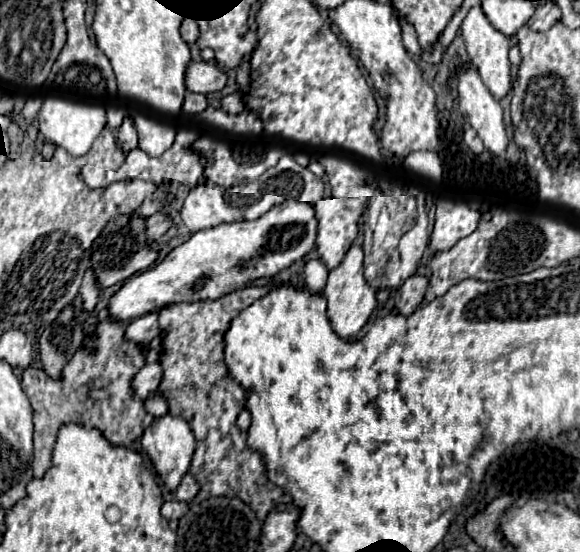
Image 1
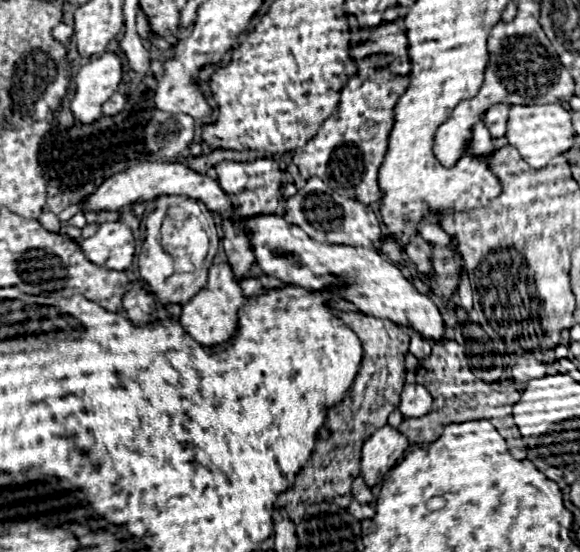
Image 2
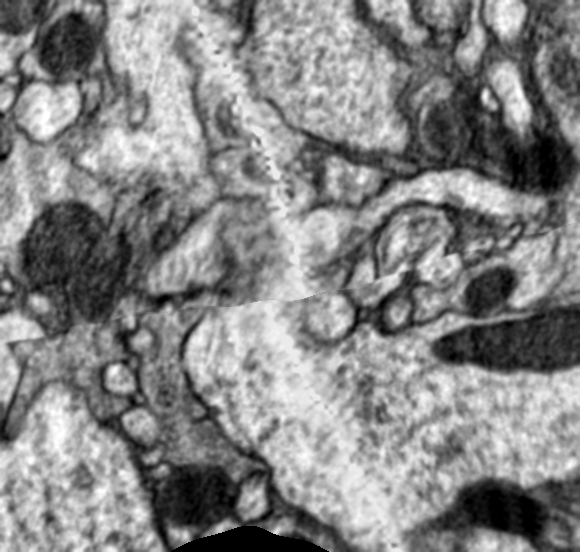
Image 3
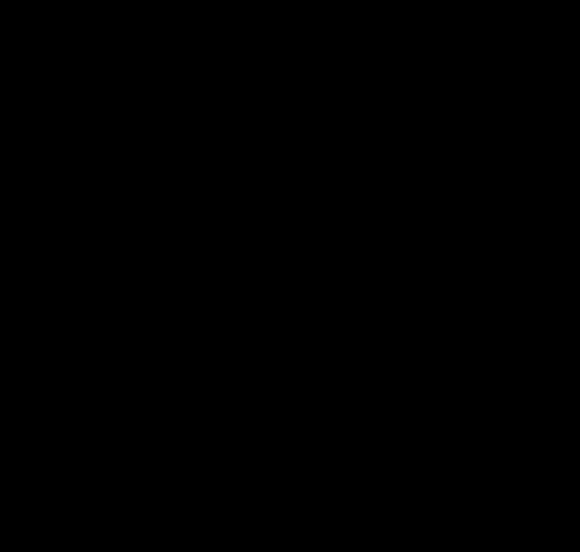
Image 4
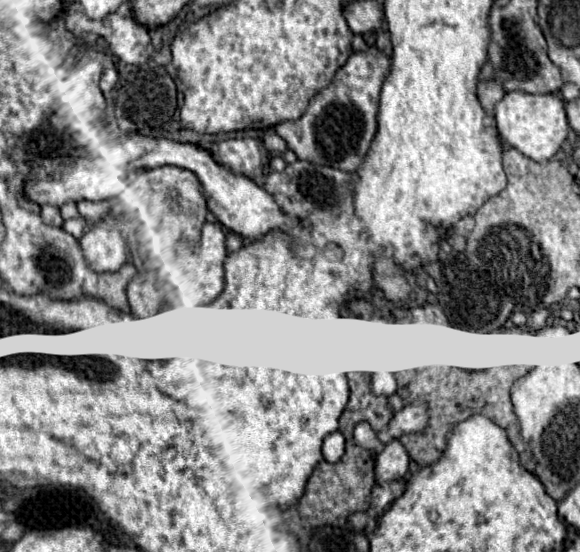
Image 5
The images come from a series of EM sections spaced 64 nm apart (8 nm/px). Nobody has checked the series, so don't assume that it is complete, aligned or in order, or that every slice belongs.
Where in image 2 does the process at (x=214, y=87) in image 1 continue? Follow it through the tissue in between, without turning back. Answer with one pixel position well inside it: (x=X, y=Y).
(x=387, y=39)

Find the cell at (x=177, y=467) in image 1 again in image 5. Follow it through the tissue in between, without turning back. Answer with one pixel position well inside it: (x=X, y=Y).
(x=393, y=464)

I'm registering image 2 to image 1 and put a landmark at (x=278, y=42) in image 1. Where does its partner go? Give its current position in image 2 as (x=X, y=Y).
(x=321, y=14)

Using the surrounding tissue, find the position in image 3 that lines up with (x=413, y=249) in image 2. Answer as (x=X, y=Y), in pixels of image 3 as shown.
(x=171, y=199)

